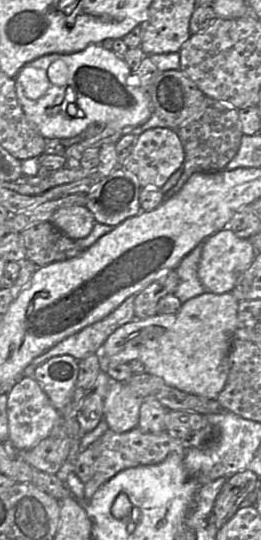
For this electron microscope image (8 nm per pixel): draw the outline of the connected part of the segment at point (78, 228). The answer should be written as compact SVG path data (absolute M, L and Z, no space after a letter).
M85 206L60 208L54 212L50 222L73 240L88 236L96 223L94 215Z

